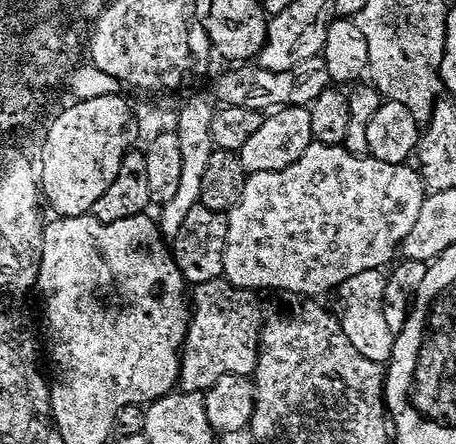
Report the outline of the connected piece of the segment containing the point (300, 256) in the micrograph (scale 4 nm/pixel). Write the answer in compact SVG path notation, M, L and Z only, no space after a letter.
M312 142L293 162L293 166L285 166L285 170L269 170L268 172L252 172L247 177L245 186L241 190L241 198L233 205L231 211L226 213L227 233L225 234L225 250L223 251L223 276L233 286L238 288L280 288L283 292L300 292L307 298L319 298L322 292L330 293L345 278L353 278L353 274L361 274L361 270L382 269L383 264L390 265L396 259L397 249L400 247L405 234L413 230L413 222L417 222L417 214L423 205L425 185L423 177L410 163L390 164L381 162L368 155L351 153L338 144L316 144Z

